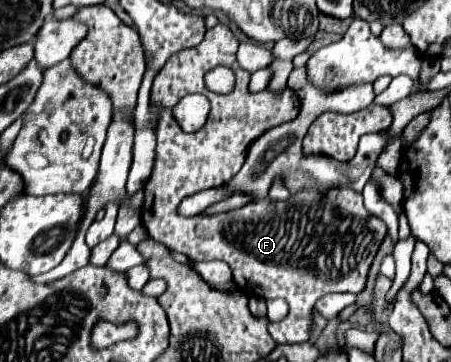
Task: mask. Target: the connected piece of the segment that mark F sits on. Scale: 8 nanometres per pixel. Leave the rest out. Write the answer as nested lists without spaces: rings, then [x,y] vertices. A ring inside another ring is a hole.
[[[218,23],[216,27],[208,29],[200,45],[174,53],[174,57],[170,57],[170,61],[166,61],[166,65],[154,77],[150,105],[160,109],[156,123],[156,157],[154,169],[144,185],[140,217],[144,227],[150,229],[150,237],[164,243],[168,249],[184,253],[192,261],[226,261],[240,291],[262,299],[286,299],[290,307],[288,315],[281,322],[270,322],[268,331],[280,345],[304,343],[310,339],[314,327],[312,311],[320,297],[328,293],[358,294],[364,291],[368,269],[380,249],[380,243],[388,235],[388,227],[382,219],[366,211],[360,193],[354,193],[346,187],[334,187],[326,193],[300,191],[286,201],[270,201],[266,197],[240,209],[216,215],[182,217],[178,213],[178,205],[184,197],[230,181],[244,165],[250,141],[256,141],[274,125],[292,121],[300,111],[298,97],[290,87],[284,87],[278,93],[268,89],[250,93],[248,81],[252,73],[238,65],[236,49],[238,39],[230,27]],[[218,65],[226,65],[236,73],[236,89],[228,95],[212,93],[204,83],[204,75]],[[188,93],[202,93],[212,105],[206,125],[194,135],[184,133],[172,117],[174,103]],[[312,217],[326,217],[328,229],[334,233],[330,233],[328,239],[318,239],[314,231],[306,231],[310,229]],[[338,223],[344,223],[344,231],[336,229]],[[318,243],[330,243],[330,267],[318,261]],[[334,245],[340,245],[340,249],[346,251],[346,271],[342,271],[332,259]]]

